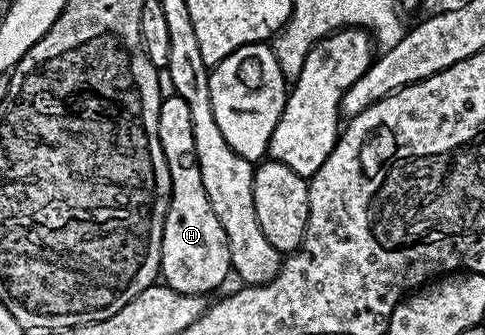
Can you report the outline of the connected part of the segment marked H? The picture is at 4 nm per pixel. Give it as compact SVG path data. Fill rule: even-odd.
M176 95L164 98L159 107L159 143L163 147L163 155L167 159L171 175L169 210L165 216L161 244L160 276L164 284L180 293L209 295L212 289L217 289L224 283L225 276L230 276L229 244L223 231L223 223L215 219L215 211L211 211L207 191L203 191L203 175L199 175L199 159L195 155L195 135L191 131L191 111L187 109L187 103L183 103L183 99L179 99Z

